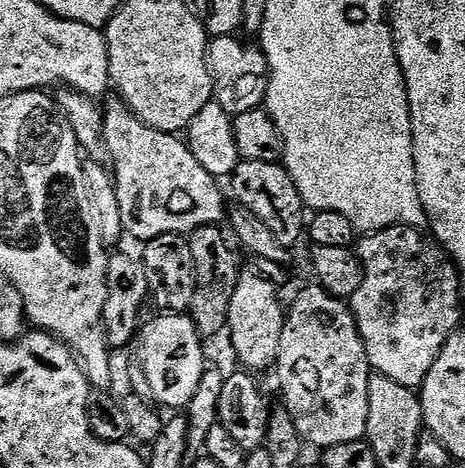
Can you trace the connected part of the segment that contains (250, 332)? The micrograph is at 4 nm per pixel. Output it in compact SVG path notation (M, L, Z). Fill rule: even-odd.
M241 270L236 283L234 297L230 301L227 334L232 334L232 347L240 358L239 366L252 373L261 373L275 368L276 358L280 356L282 329L286 314L285 304L280 304L277 284L272 283L259 270Z

